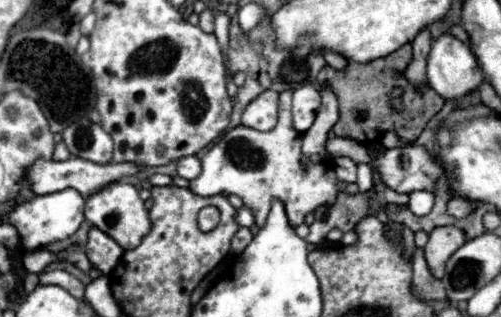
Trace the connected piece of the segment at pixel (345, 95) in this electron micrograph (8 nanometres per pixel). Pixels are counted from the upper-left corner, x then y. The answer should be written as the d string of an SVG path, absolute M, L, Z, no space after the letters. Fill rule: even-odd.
M407 43L401 49L397 49L395 53L387 55L387 57L381 57L381 59L375 59L375 61L371 61L367 65L359 65L355 61L349 61L349 67L345 71L335 71L331 67L323 67L319 71L319 75L317 75L315 87L321 91L323 87L329 85L331 91L337 95L339 121L333 127L335 135L355 139L359 143L375 143L387 131L395 131L397 137L405 145L415 143L417 137L421 135L423 127L429 123L429 119L435 113L441 111L445 101L431 87L427 87L427 97L421 97L421 91L417 91L417 87L411 81L393 77L395 71L405 71L411 61L413 61L411 43ZM393 87L403 89L403 109L401 111L395 111L389 105L389 95L391 95Z

